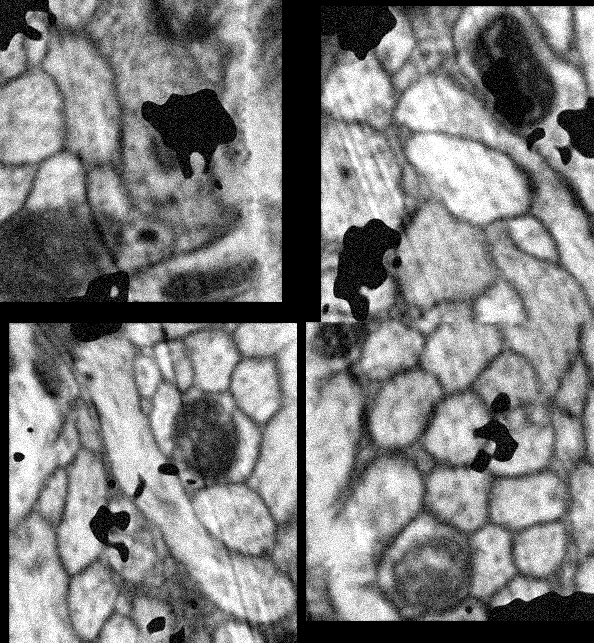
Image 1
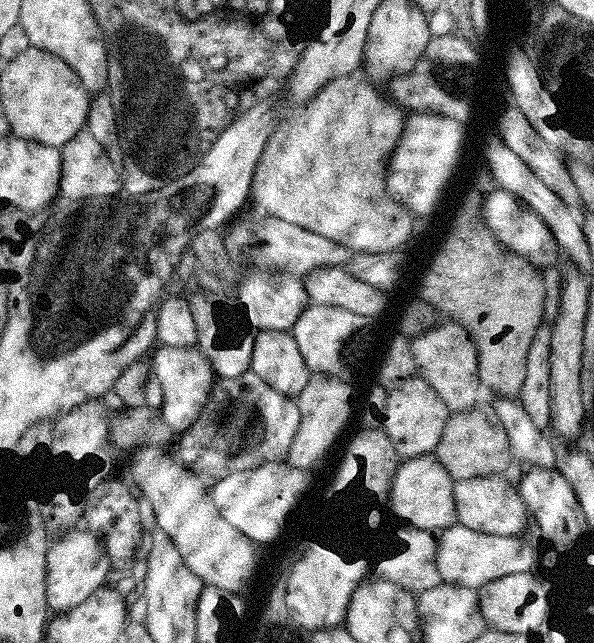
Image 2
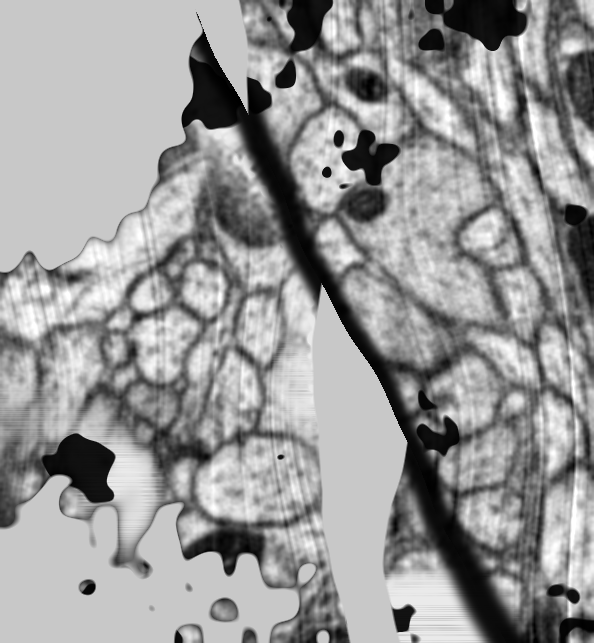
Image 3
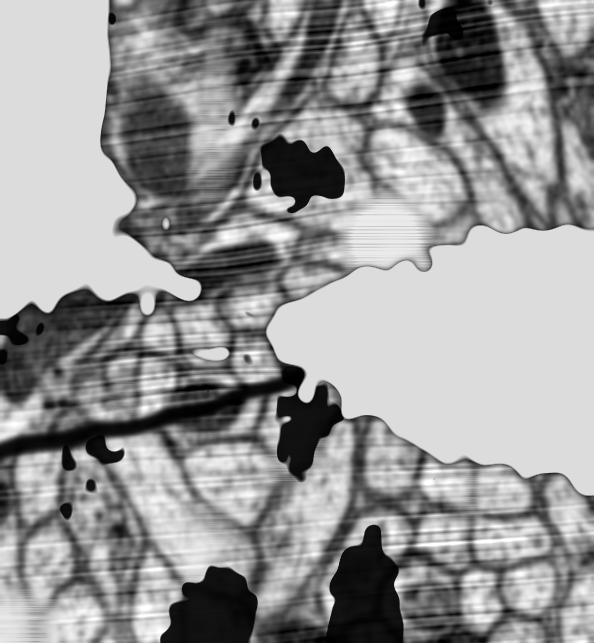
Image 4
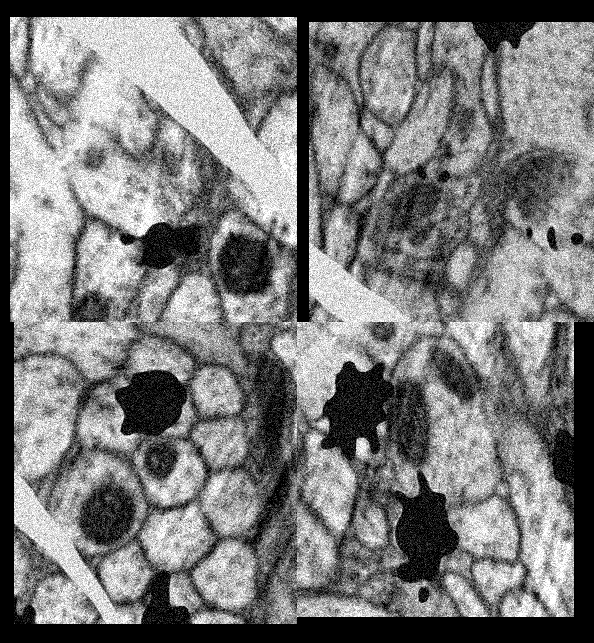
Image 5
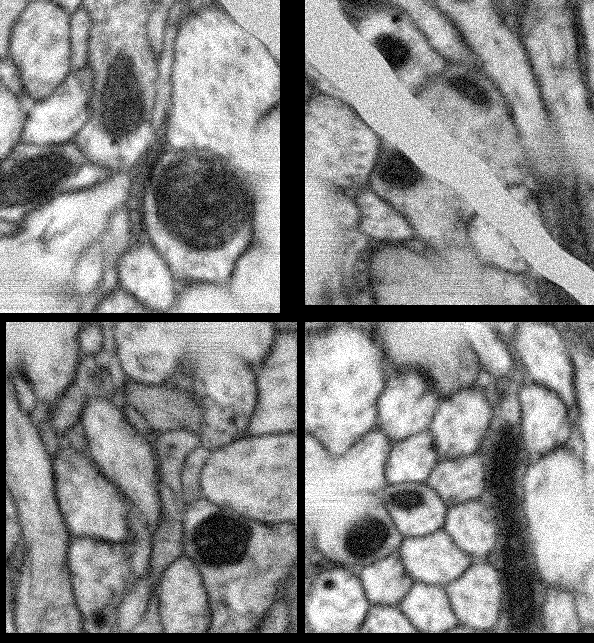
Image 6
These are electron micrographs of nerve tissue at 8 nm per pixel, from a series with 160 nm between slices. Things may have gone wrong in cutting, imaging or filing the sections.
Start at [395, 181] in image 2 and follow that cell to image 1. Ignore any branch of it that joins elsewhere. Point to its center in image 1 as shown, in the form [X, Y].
[481, 185]

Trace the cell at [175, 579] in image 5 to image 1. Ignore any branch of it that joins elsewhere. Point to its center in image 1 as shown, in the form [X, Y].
[493, 570]

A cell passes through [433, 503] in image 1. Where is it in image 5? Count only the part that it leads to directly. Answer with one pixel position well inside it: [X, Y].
[125, 574]

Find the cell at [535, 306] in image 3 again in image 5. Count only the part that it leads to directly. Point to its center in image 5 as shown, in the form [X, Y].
[491, 579]

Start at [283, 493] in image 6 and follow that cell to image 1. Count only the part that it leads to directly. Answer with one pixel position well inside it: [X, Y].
[237, 516]

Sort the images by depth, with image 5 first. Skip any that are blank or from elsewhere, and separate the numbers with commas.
5, 6, 3, 2, 4, 1

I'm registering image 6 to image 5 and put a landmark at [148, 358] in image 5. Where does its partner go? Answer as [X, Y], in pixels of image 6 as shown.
[397, 415]

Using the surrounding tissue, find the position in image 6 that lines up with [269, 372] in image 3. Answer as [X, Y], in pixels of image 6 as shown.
[268, 381]

